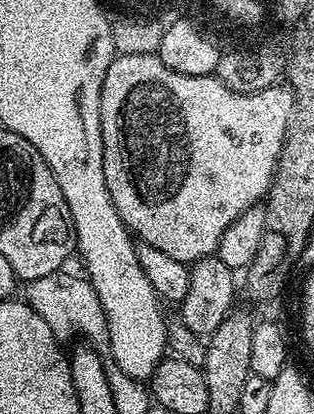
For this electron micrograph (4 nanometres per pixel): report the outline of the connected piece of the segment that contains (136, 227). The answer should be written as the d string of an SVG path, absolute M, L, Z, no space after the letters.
M148 53L147 55L117 55L114 56L111 67L107 67L105 78L103 79L103 91L101 92L101 134L103 135L103 175L107 179L107 191L113 200L113 206L119 211L119 215L123 219L126 229L138 242L155 247L159 251L171 255L171 259L179 259L186 263L194 261L202 261L205 257L212 257L217 252L217 247L221 243L221 236L223 231L227 231L227 227L231 227L231 223L235 223L235 219L239 219L239 215L243 215L243 211L254 208L258 204L257 201L268 194L269 188L273 186L273 174L277 172L277 160L281 157L281 148L285 142L285 135L289 132L289 122L293 115L293 91L289 88L288 84L278 83L276 85L268 85L263 91L258 93L236 93L231 91L231 87L227 87L216 75L207 77L196 77L195 75L183 75L176 73L173 69L168 69L161 62L160 56Z

